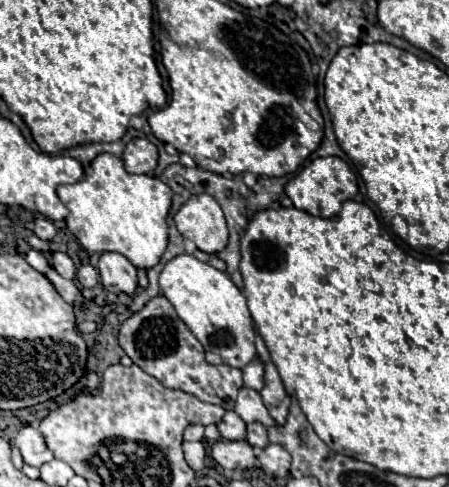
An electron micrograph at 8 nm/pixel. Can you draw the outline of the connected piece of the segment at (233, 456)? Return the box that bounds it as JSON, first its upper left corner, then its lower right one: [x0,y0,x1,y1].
[212,440,254,470]

